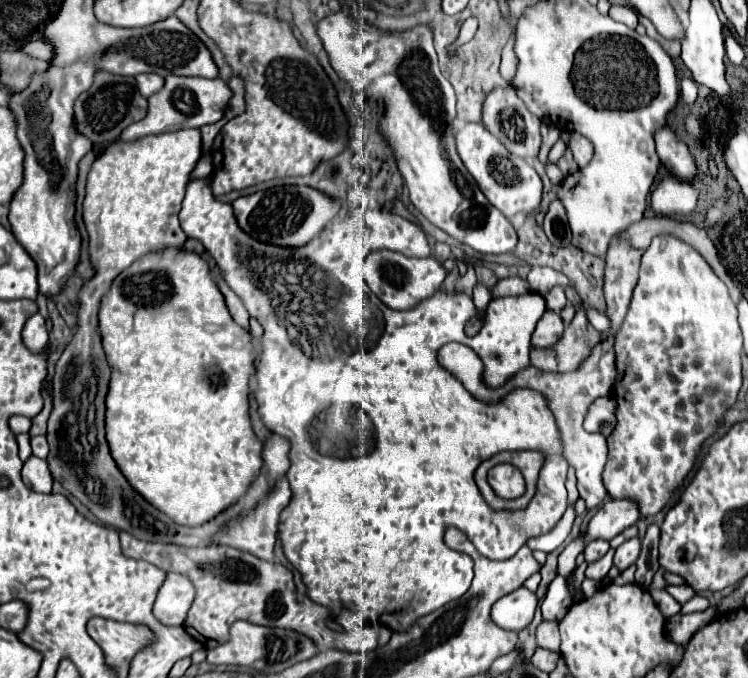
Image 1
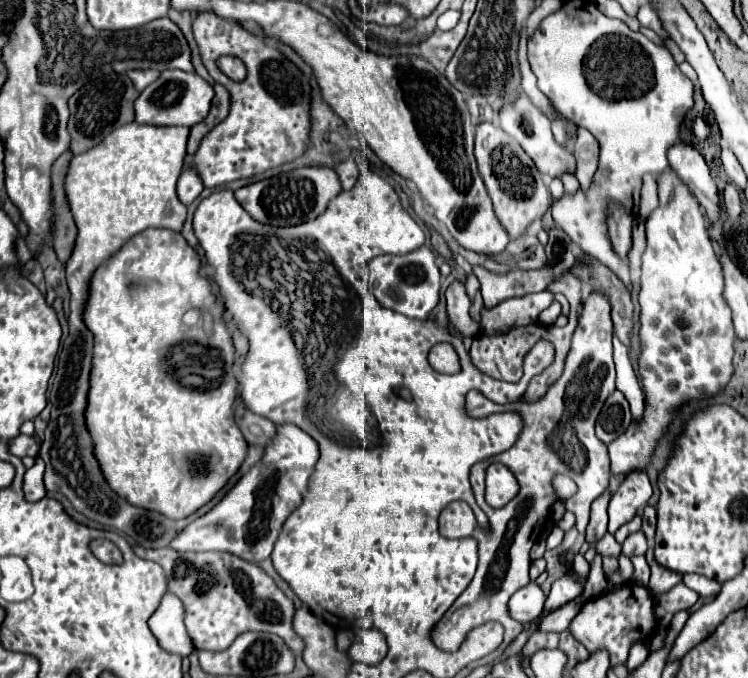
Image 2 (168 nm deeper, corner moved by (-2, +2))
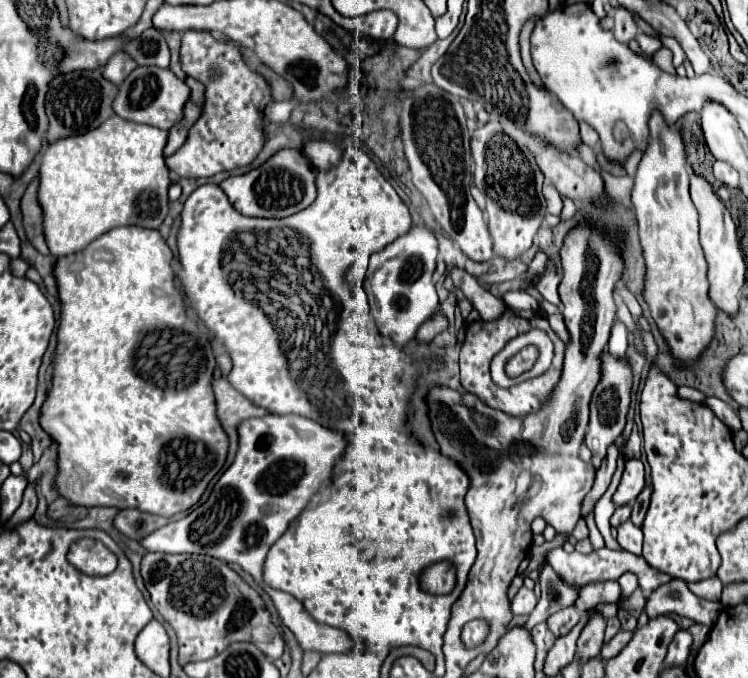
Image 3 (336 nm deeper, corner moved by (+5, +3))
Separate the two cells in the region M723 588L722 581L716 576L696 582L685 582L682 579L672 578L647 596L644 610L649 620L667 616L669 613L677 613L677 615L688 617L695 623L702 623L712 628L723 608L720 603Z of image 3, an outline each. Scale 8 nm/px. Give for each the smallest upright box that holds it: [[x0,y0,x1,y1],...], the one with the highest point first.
[[687,576,724,602],[644,578,723,628]]

